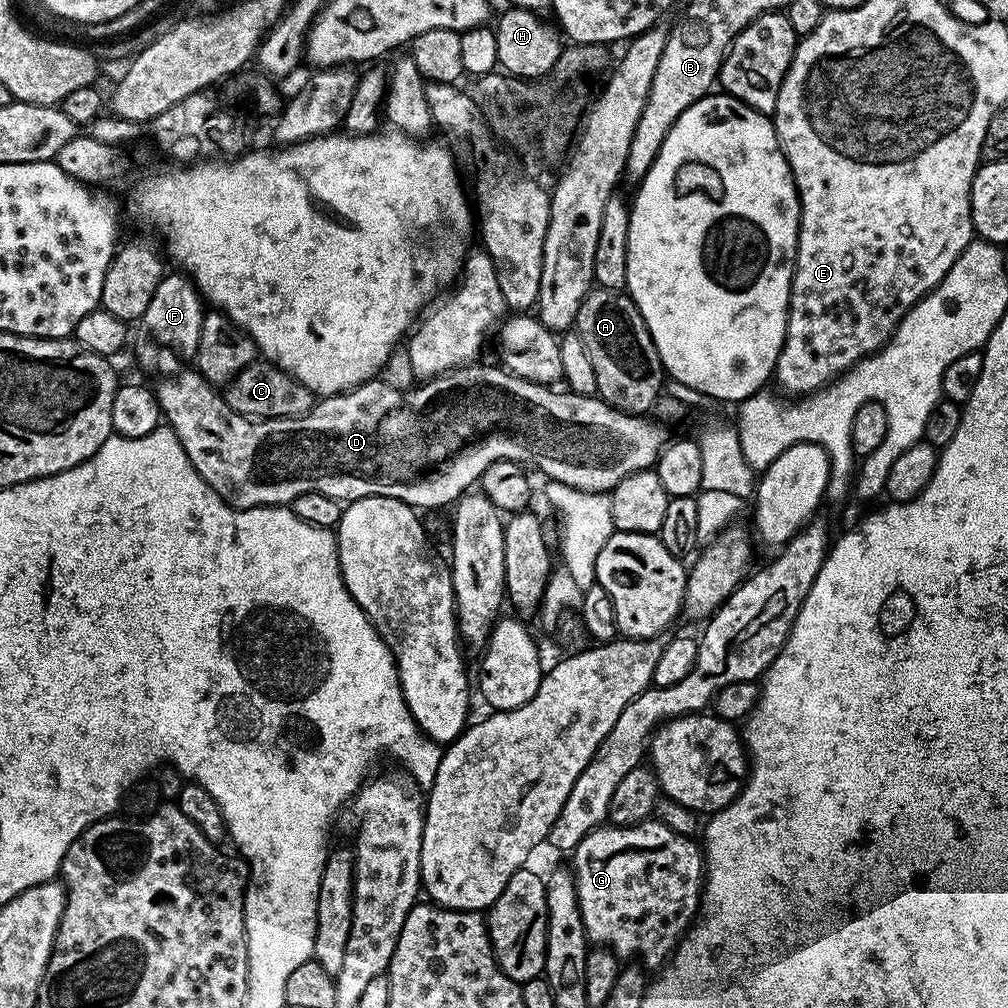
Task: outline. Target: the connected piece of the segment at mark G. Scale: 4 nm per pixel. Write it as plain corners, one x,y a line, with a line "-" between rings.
656,819
595,828
578,842
570,856
589,941
612,949
621,961
638,958
648,970
659,969
676,951
676,945
697,919
704,886
701,845

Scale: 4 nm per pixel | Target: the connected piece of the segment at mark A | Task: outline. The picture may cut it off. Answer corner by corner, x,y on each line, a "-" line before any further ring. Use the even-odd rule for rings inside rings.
593,287
577,312
574,328
586,346
586,354
590,354
590,366
594,366
594,378
598,381
596,390
600,399
619,412
651,413
662,395
660,387
666,381
666,373
664,363
660,361
658,350
650,338
650,330
632,297
614,288

